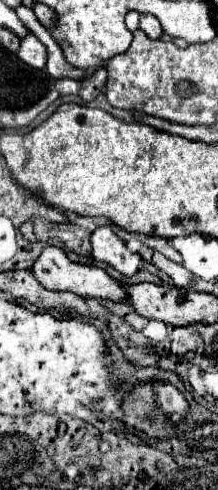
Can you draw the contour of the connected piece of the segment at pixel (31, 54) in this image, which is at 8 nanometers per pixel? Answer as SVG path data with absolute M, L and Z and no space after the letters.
M27 35L25 39L21 39L21 47L19 47L17 55L27 65L37 67L37 69L45 69L47 49L45 49L45 45L35 35Z

